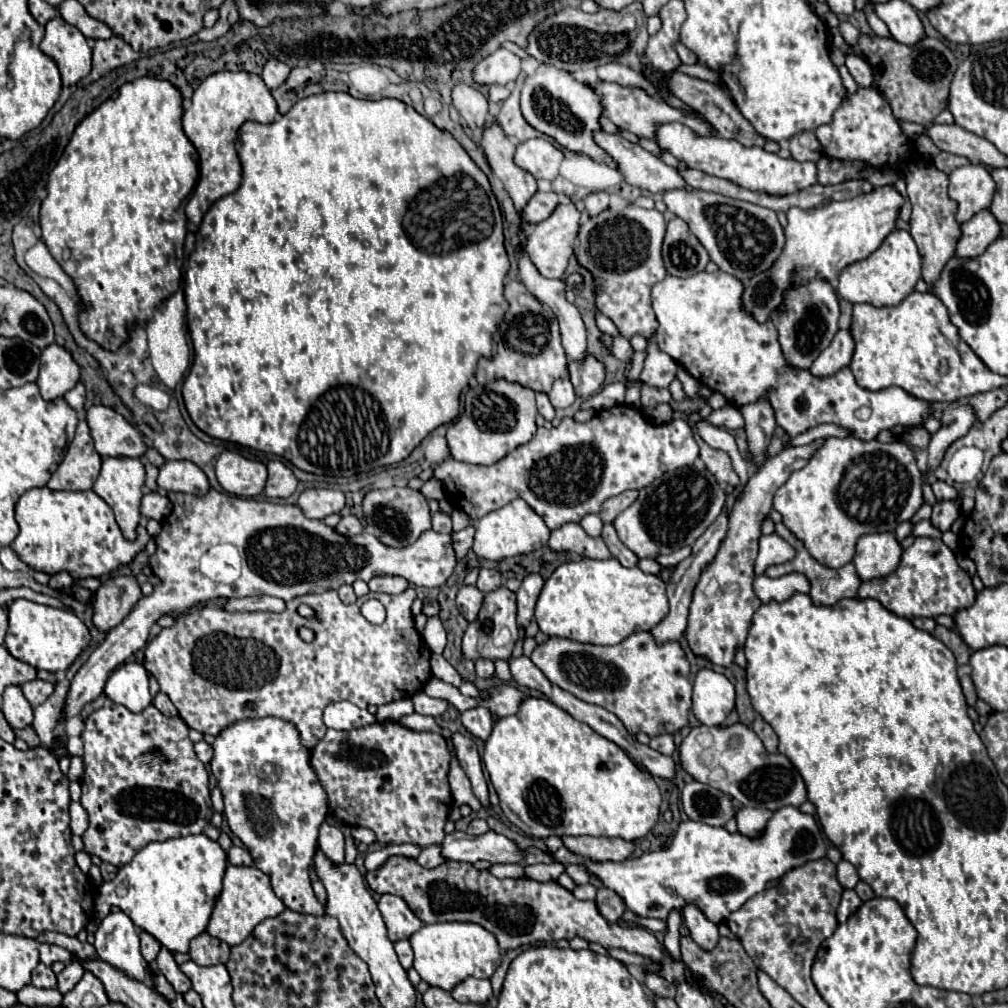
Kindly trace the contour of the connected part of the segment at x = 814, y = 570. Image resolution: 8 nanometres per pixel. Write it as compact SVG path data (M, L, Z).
M777 523L777 525L775 525L775 533L777 533L779 537L783 537L785 541L789 541L789 543L797 549L797 557L795 557L793 561L789 561L789 563L769 567L769 569L765 571L765 575L789 575L789 573L803 573L803 575L807 575L807 579L811 581L809 597L811 597L813 605L833 607L837 601L841 601L841 599L853 599L853 597L857 595L857 589L859 589L859 585L861 585L861 579L855 575L853 563L847 563L847 565L843 565L843 567L839 567L839 569L823 567L823 565L819 565L819 563L811 557L811 553L805 549L805 543L799 541L783 523Z

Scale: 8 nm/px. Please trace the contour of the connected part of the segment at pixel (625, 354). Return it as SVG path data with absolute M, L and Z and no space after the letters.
M615 337L613 339L613 355L619 359L619 361L625 361L625 363L631 363L631 357L633 357L633 347L631 343L625 339L625 337Z

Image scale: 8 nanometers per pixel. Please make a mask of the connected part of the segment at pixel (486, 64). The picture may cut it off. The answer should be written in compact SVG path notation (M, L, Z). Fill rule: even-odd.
M497 49L483 57L473 69L473 81L479 85L509 85L521 71L521 59L507 49Z

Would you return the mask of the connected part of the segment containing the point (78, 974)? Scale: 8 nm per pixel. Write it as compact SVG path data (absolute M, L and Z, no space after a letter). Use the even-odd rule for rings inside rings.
M77 961L67 963L67 967L57 975L57 991L59 991L61 995L69 993L69 991L81 981L83 973L85 973L85 971L83 971L83 967L81 967Z

